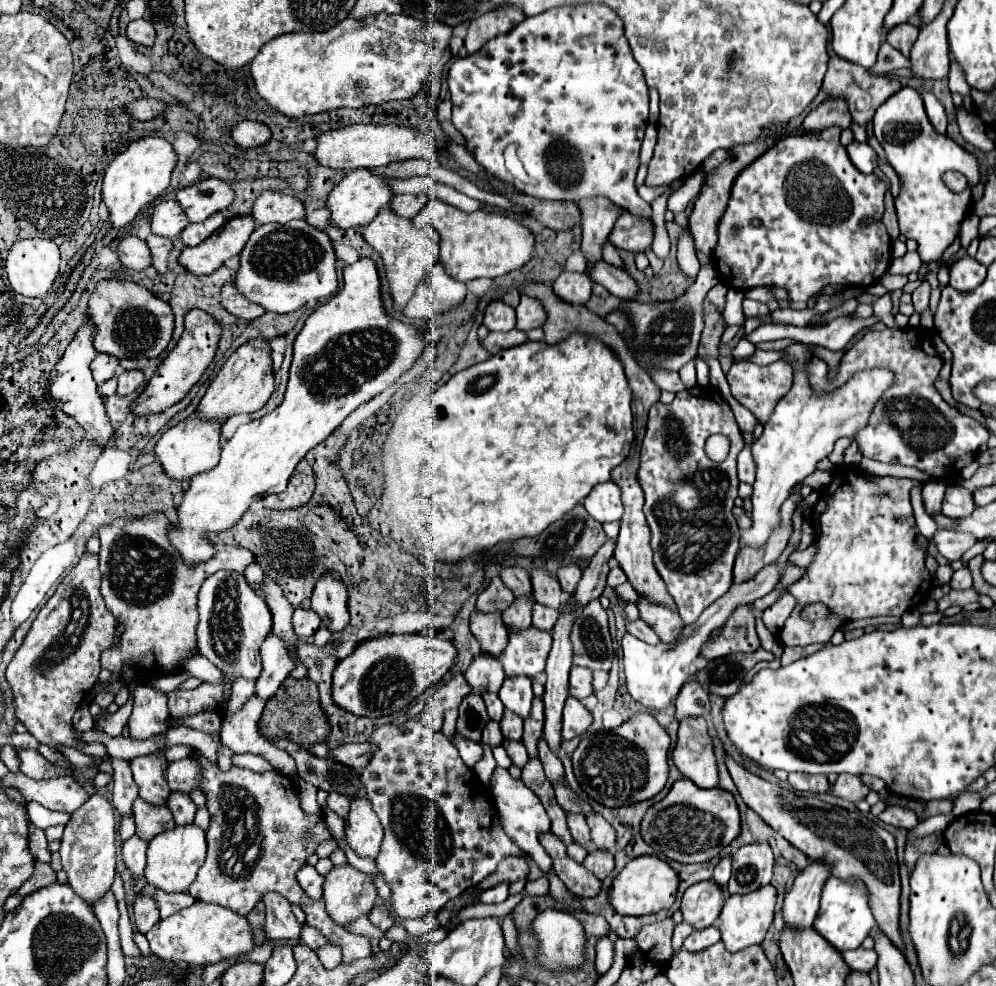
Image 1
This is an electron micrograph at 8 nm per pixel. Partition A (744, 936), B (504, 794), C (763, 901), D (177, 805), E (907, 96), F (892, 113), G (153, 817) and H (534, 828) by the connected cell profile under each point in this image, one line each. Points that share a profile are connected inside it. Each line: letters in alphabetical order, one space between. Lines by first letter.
A C
B H
D
E F
G

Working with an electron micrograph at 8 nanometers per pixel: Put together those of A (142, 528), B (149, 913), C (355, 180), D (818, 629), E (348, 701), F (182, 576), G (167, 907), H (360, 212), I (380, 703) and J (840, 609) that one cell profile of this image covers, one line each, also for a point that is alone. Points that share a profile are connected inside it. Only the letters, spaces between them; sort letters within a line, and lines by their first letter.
A F
B
C H
D J
E I
G

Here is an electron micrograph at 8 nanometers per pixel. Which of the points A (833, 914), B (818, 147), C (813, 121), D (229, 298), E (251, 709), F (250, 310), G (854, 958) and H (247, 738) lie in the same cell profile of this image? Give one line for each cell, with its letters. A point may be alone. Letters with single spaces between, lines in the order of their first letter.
A
B
C
D F
E H
G

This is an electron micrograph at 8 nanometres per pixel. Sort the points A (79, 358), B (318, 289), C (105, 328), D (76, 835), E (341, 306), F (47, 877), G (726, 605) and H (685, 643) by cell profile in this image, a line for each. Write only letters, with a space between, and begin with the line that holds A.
A
B
C
D
E
F
G H

